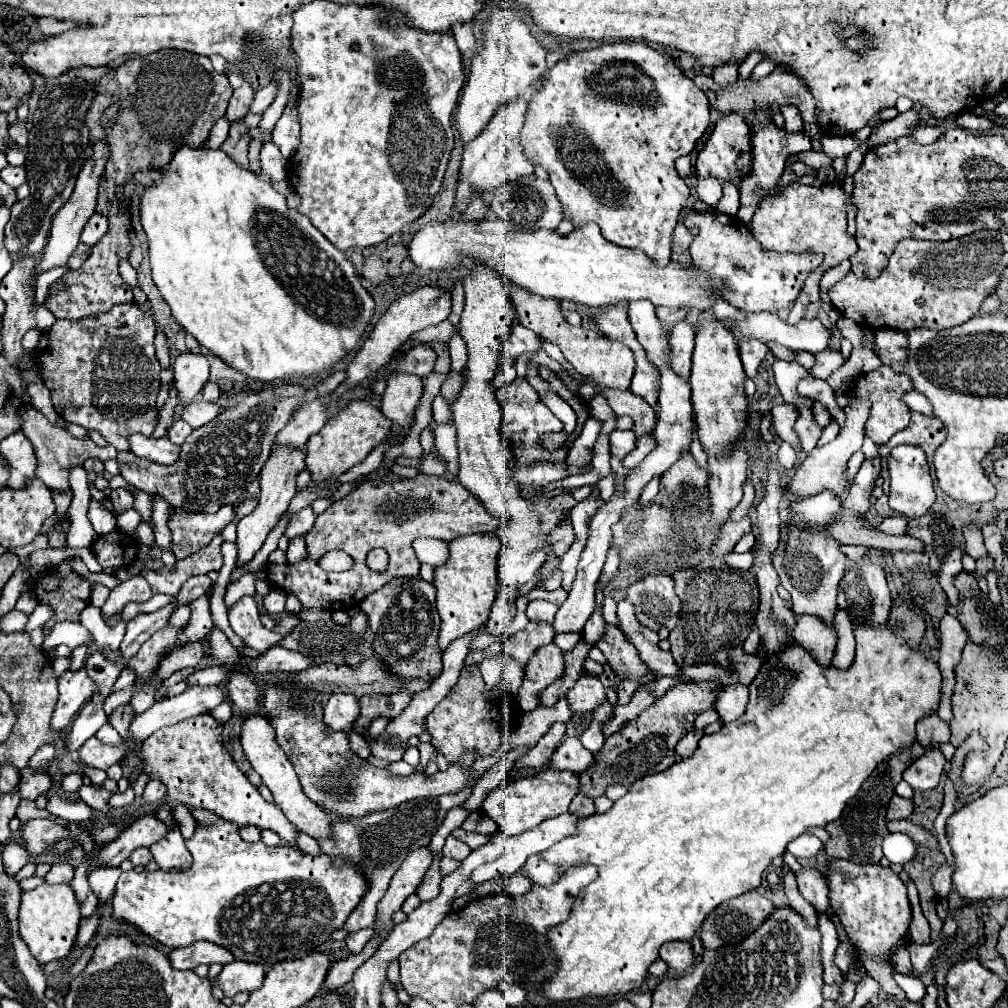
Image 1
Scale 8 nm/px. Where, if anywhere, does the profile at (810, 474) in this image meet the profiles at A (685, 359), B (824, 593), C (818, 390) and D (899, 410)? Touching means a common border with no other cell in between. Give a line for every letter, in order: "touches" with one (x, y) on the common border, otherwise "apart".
A: apart
B: touches (817, 493)
C: touches (844, 417)
D: touches (869, 412)

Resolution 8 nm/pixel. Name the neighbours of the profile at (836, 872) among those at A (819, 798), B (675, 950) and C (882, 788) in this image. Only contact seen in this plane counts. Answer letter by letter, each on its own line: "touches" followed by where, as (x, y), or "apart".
A: apart
B: apart
C: touches (850, 860)

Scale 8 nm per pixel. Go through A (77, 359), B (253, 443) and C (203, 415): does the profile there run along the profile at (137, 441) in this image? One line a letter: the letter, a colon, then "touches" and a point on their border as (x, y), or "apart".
A: touches (132, 435)
B: touches (156, 461)
C: apart

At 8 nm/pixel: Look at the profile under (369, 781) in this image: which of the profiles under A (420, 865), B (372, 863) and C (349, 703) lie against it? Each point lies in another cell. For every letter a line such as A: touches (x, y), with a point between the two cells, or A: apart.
A: apart
B: touches (403, 802)
C: touches (325, 724)

